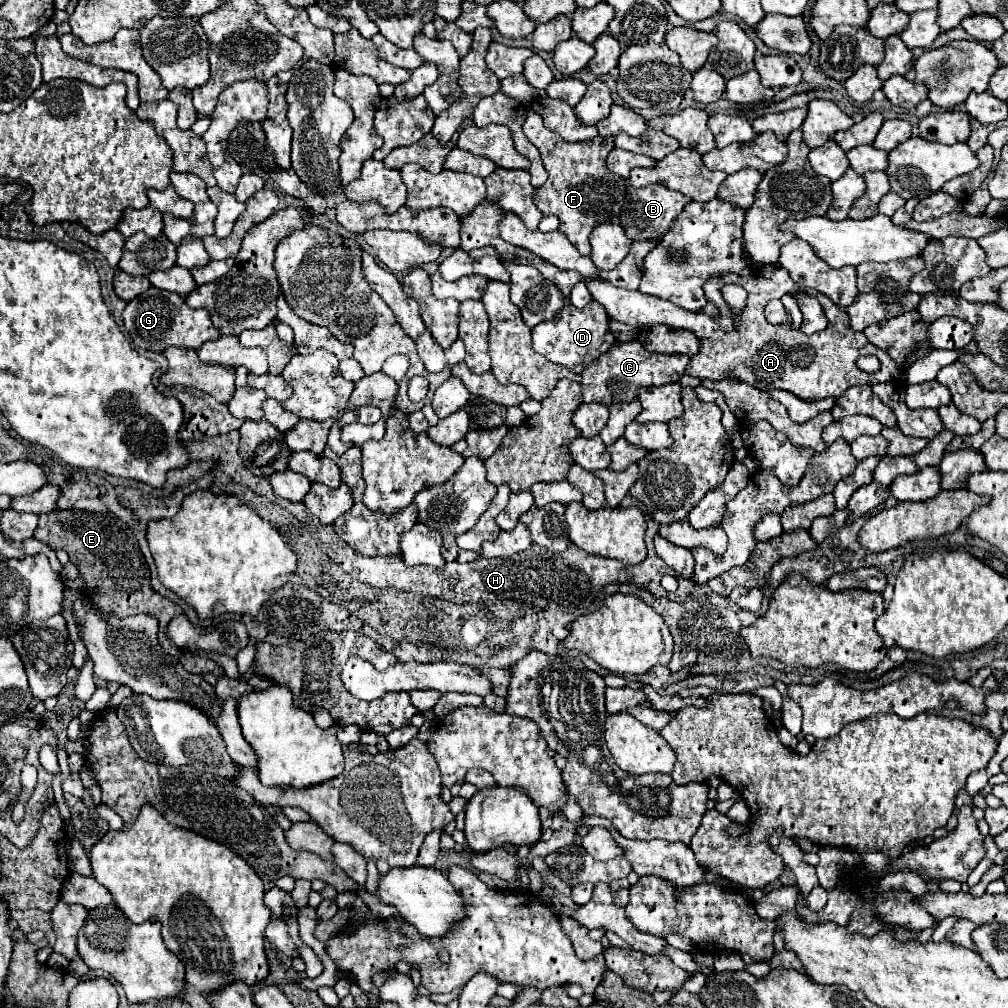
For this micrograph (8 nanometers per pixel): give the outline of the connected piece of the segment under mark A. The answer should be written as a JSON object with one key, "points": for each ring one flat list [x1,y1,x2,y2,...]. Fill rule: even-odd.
{"points":[[506,211,504,219,500,223,500,237,516,247,524,247,530,253,542,257,544,261,550,261,558,269,574,269,582,275,584,283,588,285,592,297,606,309,608,317,634,325,636,329,642,329,644,325,656,325,664,323,674,329,688,329,694,331,702,339,702,349,696,357,692,357,686,373,698,379,722,379,722,377,736,377,740,381,748,381,752,387,758,387,762,391,768,391,770,387,776,389,786,389,794,393,796,397,804,401,818,401,824,397,838,399,840,393,844,393,852,385,864,385,864,383,876,383,876,381,890,381,898,379,900,371,896,363,878,347,874,347,870,341,866,341,864,333,856,333,850,327,848,313,842,311,838,305,834,305,828,297,816,293,816,299,820,301,830,327,824,331,818,331,814,335,804,335,802,331,790,329,789,324,772,325,766,321,764,309,768,301,776,299,774,295,784,295,792,291,802,291,788,275,786,269,778,265,748,265,740,273,730,273,720,279,710,279,704,289,706,289,706,299,714,301,720,309,720,317,712,319,702,313,688,313,688,311,674,305,670,301,662,300,652,295,644,295,640,291,630,291,622,287,614,287,610,281,598,279,596,277,596,265,592,265,590,257,584,257,576,251,576,247,568,241,568,237,560,231,552,233,542,233,542,231,528,231,522,221],[724,285,740,285,748,291,746,307,740,311,740,315,734,319,732,309,722,297,722,287],[840,309,840,311,838,311],[740,317,744,317,744,323,740,323],[862,355,874,355,880,359,880,369,876,373,866,373,862,371,856,361]]}

